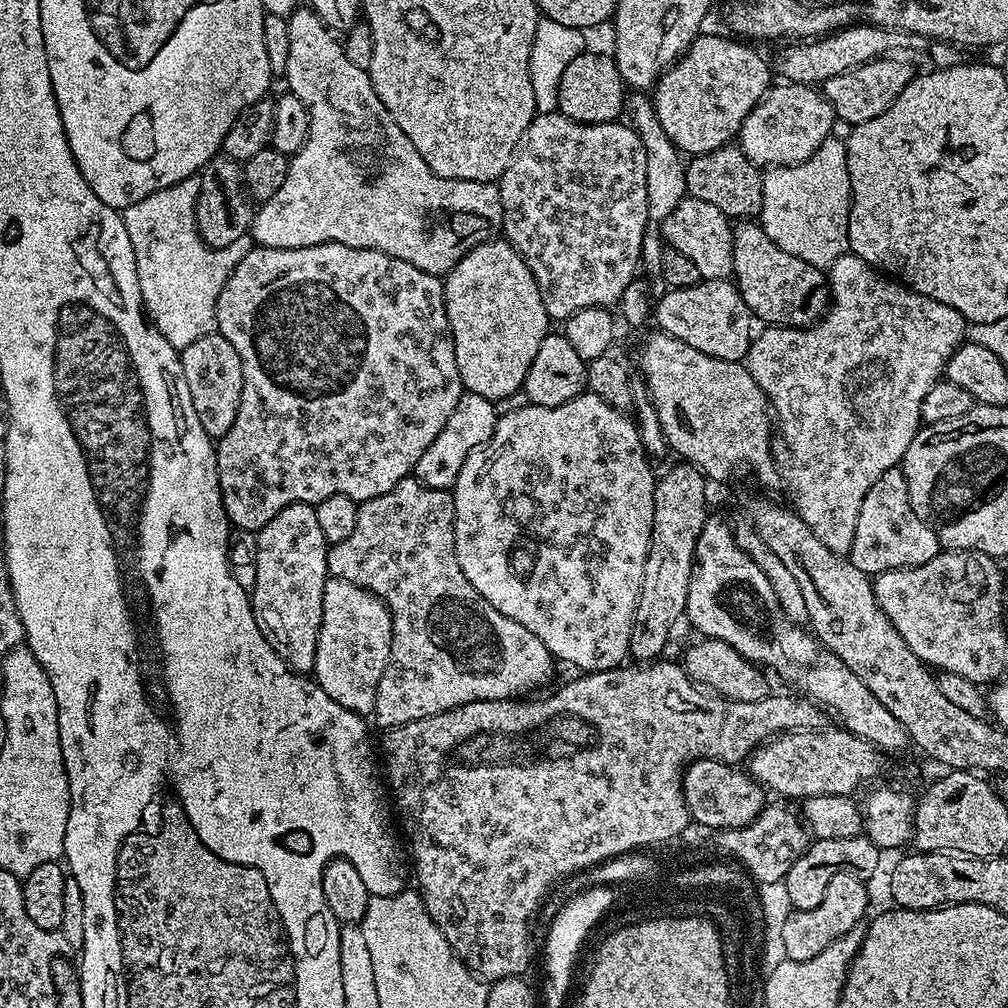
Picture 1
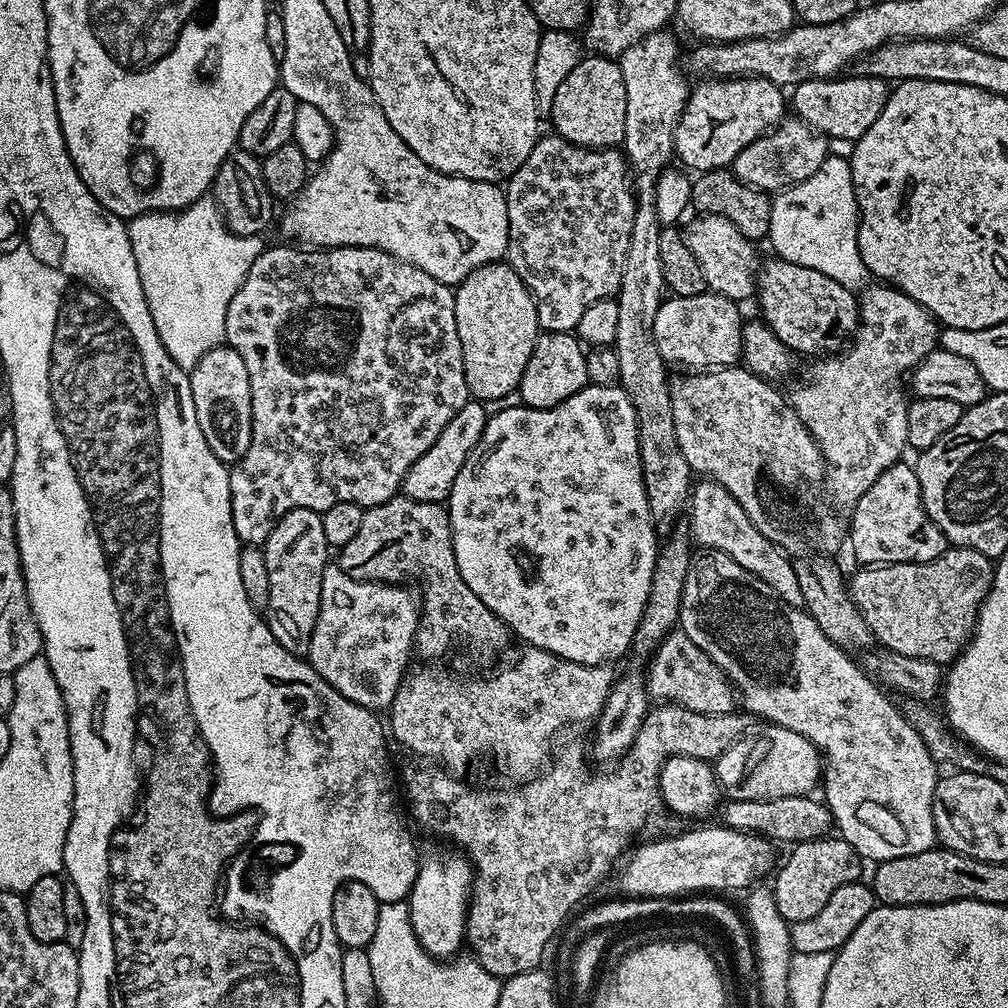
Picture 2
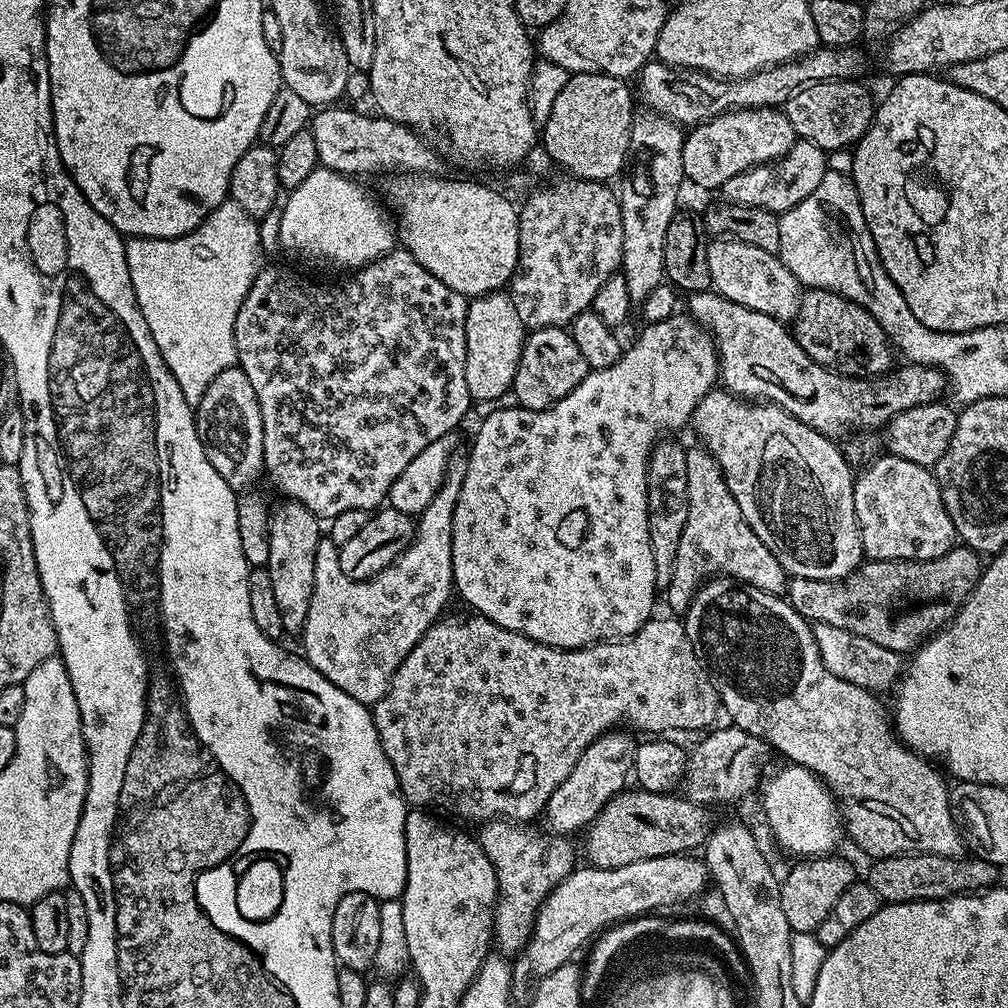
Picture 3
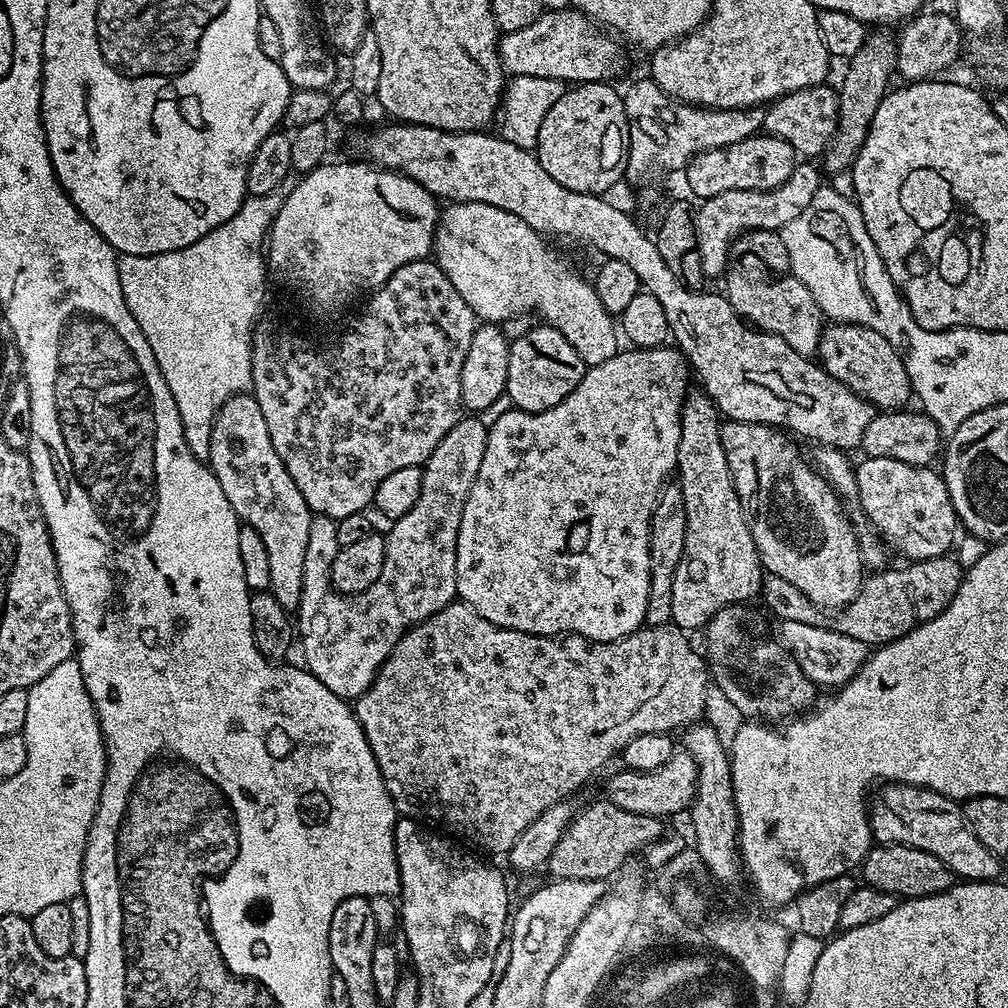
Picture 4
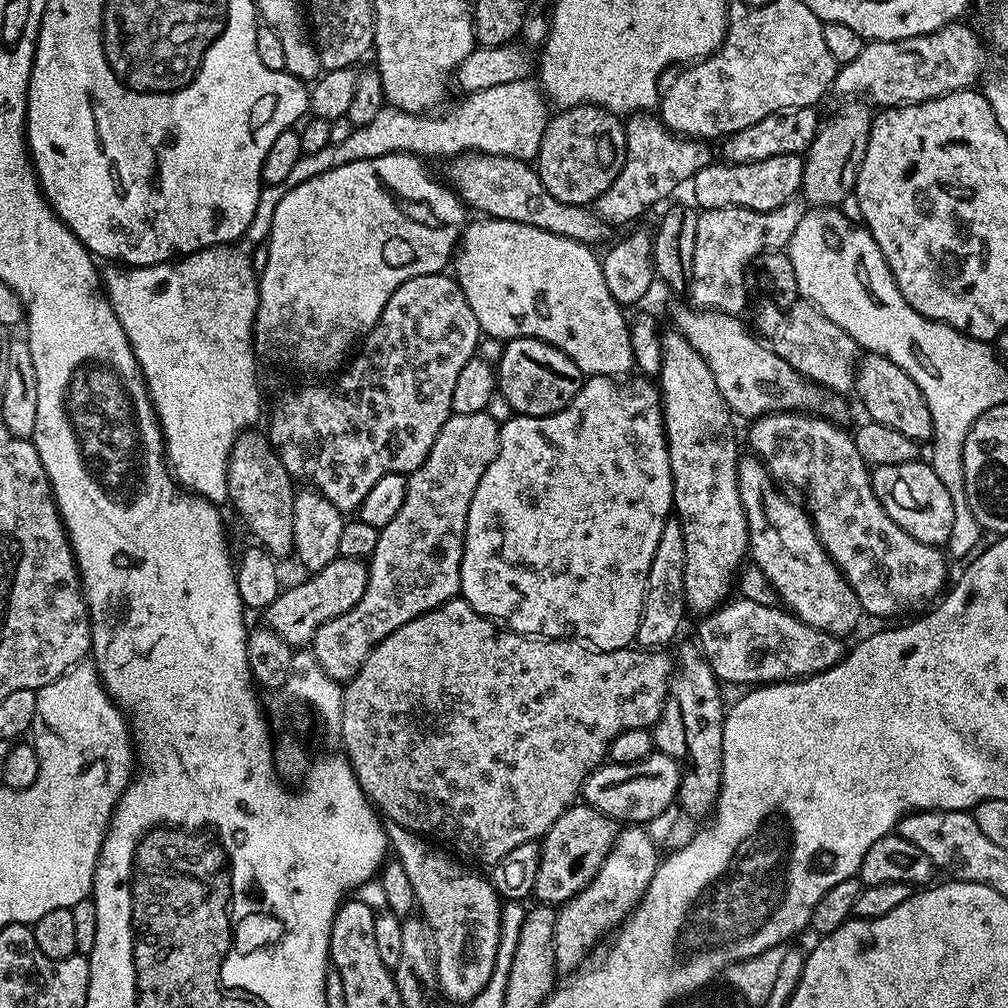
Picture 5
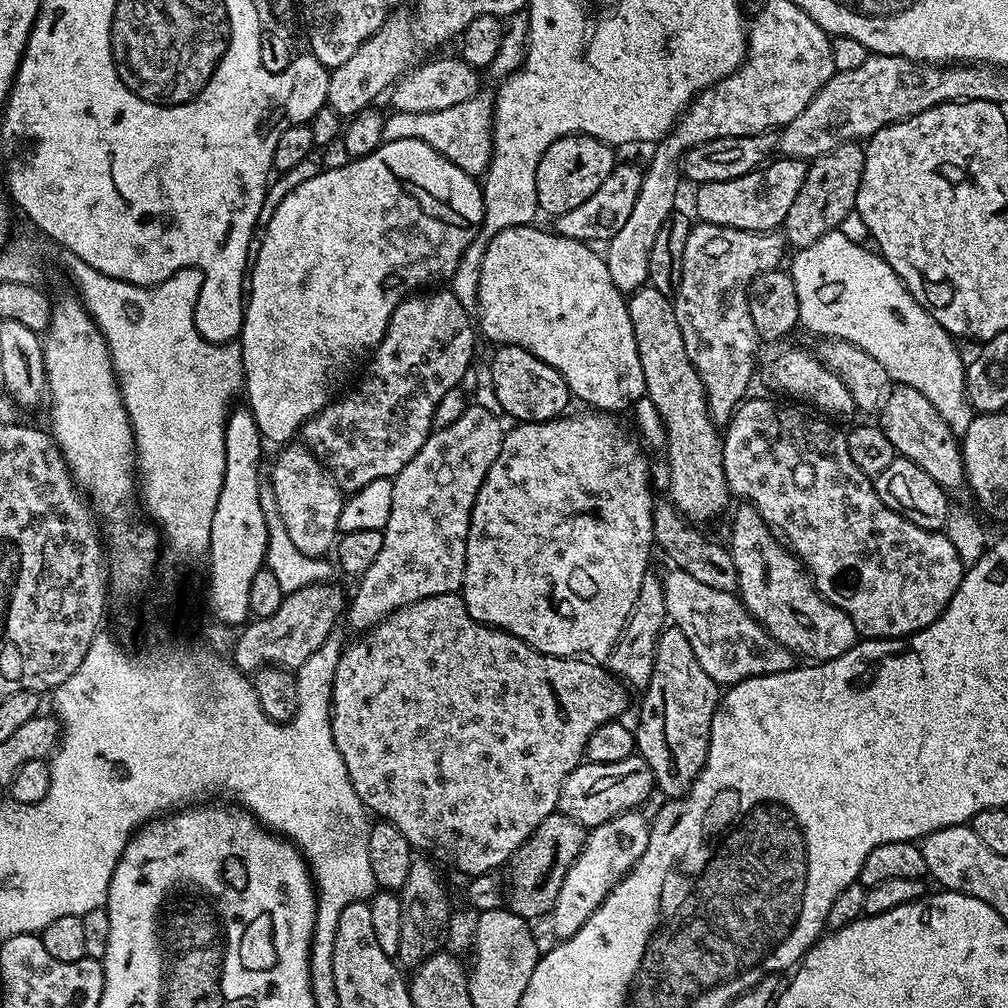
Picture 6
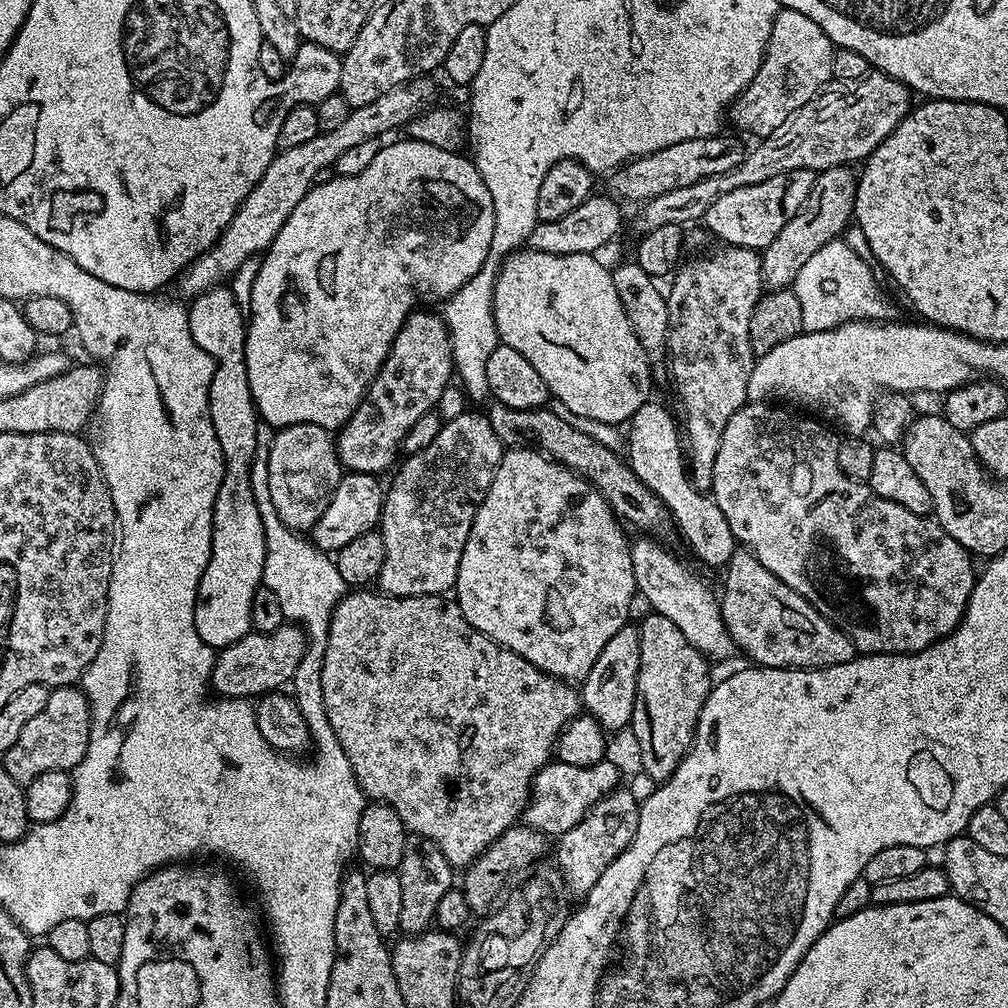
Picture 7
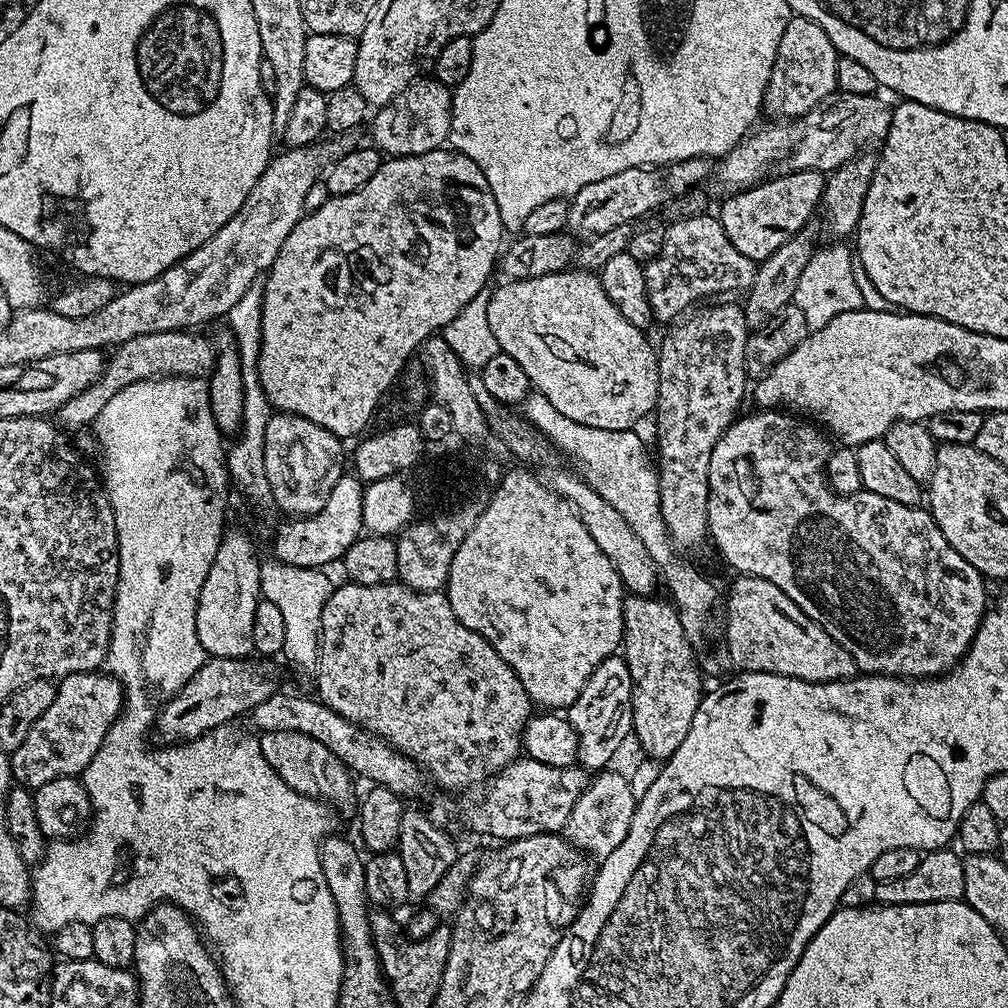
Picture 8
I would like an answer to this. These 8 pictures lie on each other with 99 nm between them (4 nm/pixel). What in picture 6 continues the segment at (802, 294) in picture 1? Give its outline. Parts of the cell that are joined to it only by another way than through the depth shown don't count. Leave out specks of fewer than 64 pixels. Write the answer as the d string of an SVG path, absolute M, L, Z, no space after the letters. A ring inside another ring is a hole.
M905 384L893 387L886 406L878 414L878 424L903 459L913 460L922 466L922 470L926 470L926 474L930 474L930 478L934 478L934 482L941 484L945 490L965 487L961 441L952 433L942 414L934 410L930 398Z

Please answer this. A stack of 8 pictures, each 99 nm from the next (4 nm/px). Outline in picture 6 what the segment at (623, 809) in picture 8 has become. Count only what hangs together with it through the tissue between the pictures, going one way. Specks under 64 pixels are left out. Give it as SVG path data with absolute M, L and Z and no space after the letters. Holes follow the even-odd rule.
M640 810L622 812L585 835L582 850L570 870L566 870L562 890L558 890L558 898L550 913L552 932L557 941L568 940L578 934L586 918L590 918L590 914L602 906L606 894L610 894L614 885L636 865L638 858L646 854L646 846L650 842L650 820L642 813Z

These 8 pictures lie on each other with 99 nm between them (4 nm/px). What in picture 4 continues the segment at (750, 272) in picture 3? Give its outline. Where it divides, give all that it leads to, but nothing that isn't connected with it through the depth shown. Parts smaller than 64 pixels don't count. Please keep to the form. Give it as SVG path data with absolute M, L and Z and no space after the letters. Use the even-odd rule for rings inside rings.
M731 272L726 276L726 295L730 306L739 314L741 320L759 328L761 332L769 332L782 338L782 342L798 350L798 354L809 358L817 355L820 333L826 327L826 320L818 302L814 302L814 294L810 294L810 290L802 286L797 276L780 274L775 278L768 278L772 280L759 280L748 272Z

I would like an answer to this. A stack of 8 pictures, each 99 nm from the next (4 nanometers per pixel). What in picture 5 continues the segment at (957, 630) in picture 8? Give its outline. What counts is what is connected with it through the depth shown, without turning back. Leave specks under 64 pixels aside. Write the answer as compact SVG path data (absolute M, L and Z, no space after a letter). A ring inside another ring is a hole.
M771 412L765 416L755 417L751 421L751 424L752 429L748 432L748 444L753 449L749 449L754 453L756 459L768 469L768 474L772 477L773 481L779 482L781 485L789 484L794 491L801 492L804 495L805 501L803 500L803 503L812 517L812 524L816 528L816 533L822 542L825 552L840 567L840 572L844 575L844 580L852 587L861 609L867 615L869 612L872 616L900 616L903 612L914 611L919 604L924 604L927 600L933 599L932 601L935 601L945 591L946 585L949 583L947 564L949 561L946 559L945 553L937 545L923 544L914 538L910 538L910 534L906 534L906 530L902 530L902 526L898 526L898 522L894 522L890 518L890 514L886 514L886 510L882 510L882 502L878 502L878 498L872 489L869 465L865 464L862 454L858 454L858 446L851 431L843 432L840 429L841 425L839 423L833 422L819 414L805 414L803 412Z

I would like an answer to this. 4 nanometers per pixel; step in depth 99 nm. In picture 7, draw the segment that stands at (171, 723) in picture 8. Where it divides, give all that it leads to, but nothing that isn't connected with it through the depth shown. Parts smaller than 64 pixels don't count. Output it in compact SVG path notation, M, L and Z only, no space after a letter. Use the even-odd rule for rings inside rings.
M285 622L273 632L248 633L238 642L216 652L210 688L217 697L229 700L259 698L291 685L298 664L306 654L308 638L305 629L295 623Z

